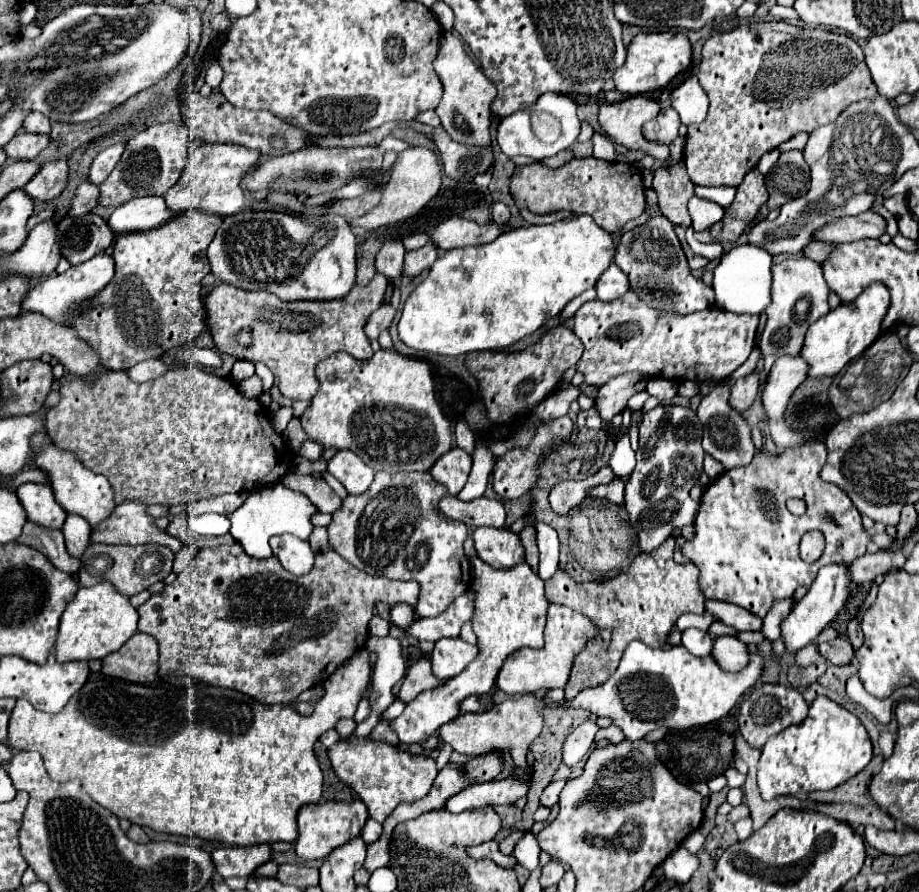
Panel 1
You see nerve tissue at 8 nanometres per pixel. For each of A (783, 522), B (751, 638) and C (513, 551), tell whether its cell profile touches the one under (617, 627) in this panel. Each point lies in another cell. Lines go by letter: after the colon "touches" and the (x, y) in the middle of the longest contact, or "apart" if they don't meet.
A: touches (697, 580)
B: apart
C: apart

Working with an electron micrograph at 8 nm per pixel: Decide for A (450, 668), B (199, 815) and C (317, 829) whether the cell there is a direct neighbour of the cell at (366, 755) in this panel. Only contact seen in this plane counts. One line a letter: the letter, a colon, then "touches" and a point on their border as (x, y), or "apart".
A: apart
B: touches (341, 720)
C: touches (364, 805)

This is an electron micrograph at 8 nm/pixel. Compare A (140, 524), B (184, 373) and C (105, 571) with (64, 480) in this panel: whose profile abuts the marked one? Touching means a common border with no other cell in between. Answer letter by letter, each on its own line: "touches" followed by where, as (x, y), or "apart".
A: touches (105, 518)
B: touches (84, 464)
C: apart

